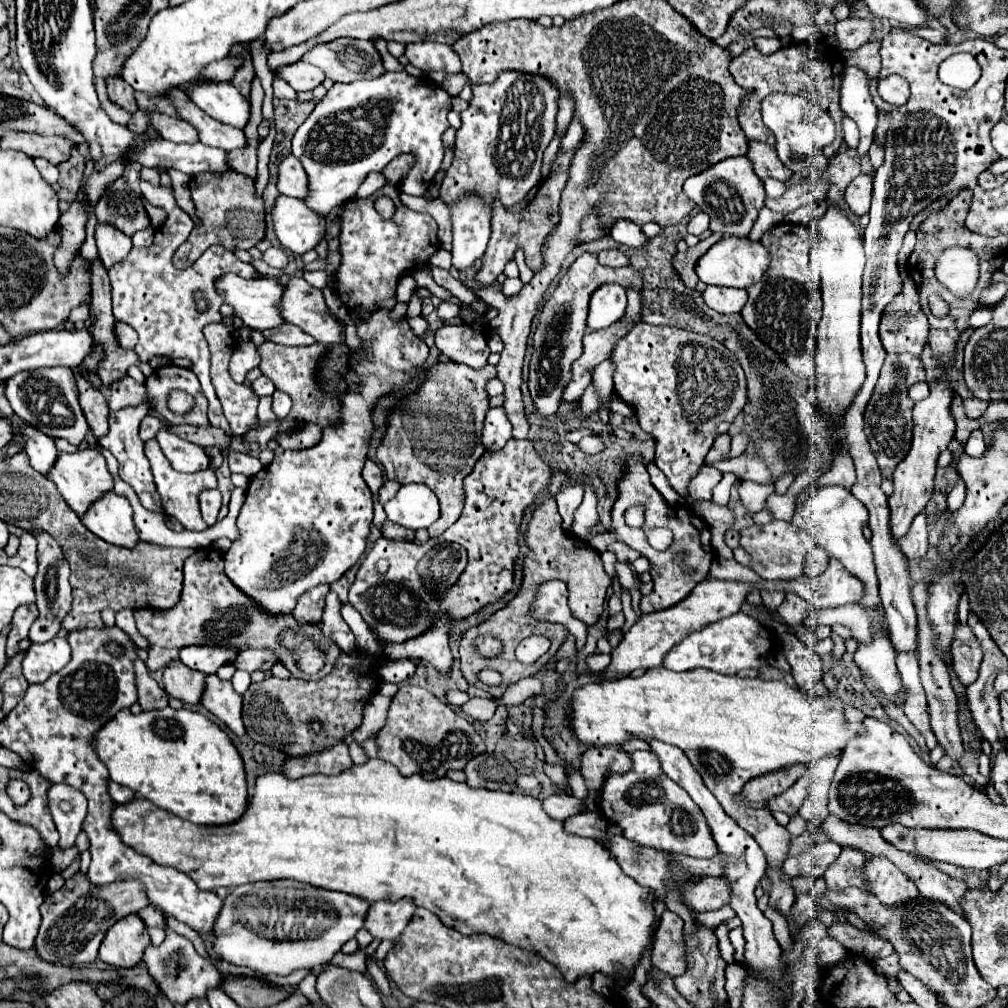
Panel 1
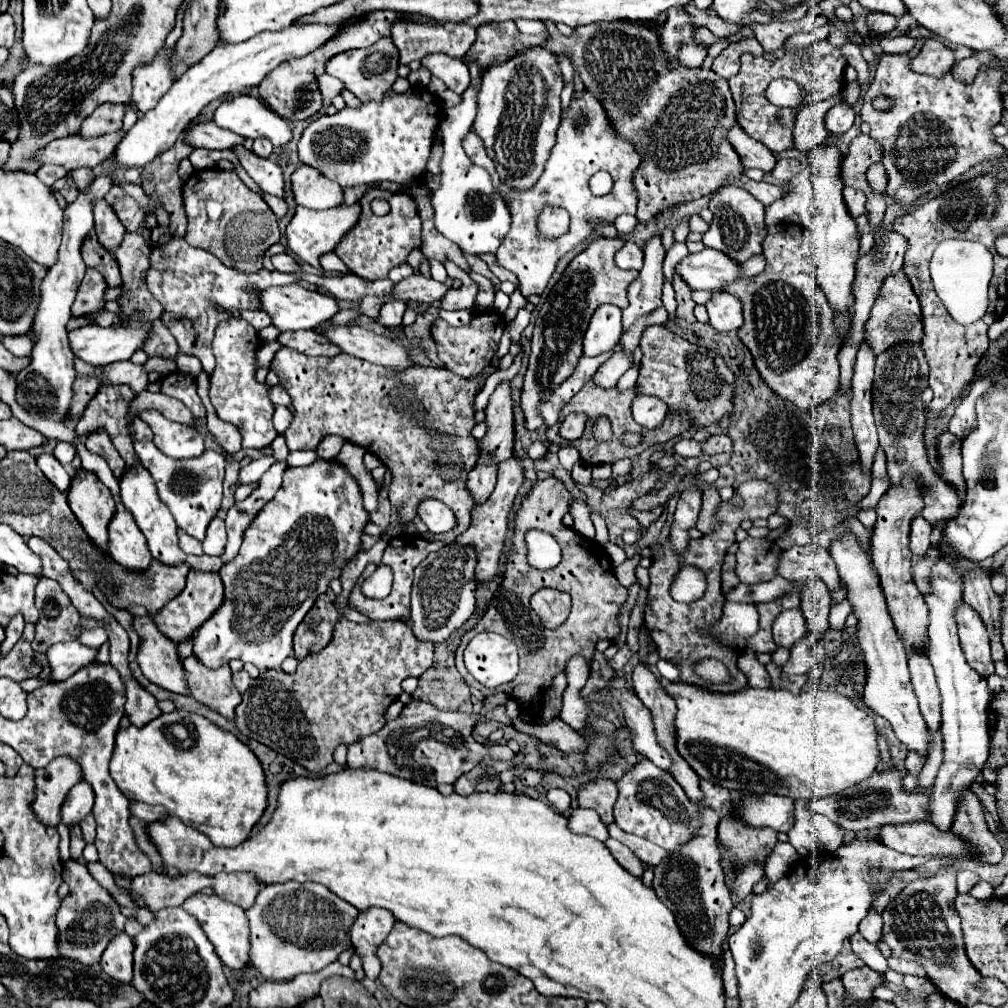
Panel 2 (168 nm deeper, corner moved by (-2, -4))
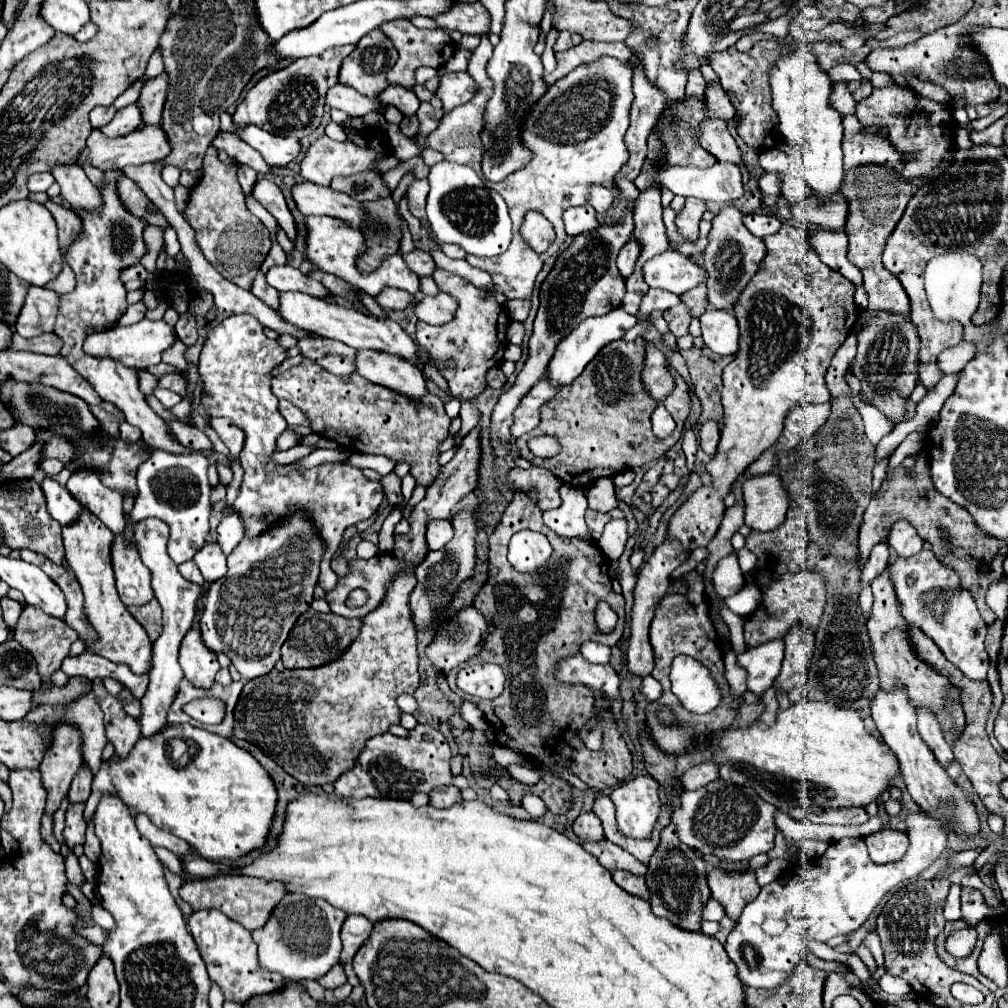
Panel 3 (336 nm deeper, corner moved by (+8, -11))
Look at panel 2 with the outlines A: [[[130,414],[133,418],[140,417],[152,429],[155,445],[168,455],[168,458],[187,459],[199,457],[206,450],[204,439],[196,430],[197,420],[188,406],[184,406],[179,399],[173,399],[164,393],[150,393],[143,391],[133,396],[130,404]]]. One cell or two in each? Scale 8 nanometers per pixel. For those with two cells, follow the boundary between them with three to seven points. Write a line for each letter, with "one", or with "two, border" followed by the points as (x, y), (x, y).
A: two, border (139, 416), (138, 414), (143, 409), (157, 409), (168, 418), (188, 424), (194, 428)

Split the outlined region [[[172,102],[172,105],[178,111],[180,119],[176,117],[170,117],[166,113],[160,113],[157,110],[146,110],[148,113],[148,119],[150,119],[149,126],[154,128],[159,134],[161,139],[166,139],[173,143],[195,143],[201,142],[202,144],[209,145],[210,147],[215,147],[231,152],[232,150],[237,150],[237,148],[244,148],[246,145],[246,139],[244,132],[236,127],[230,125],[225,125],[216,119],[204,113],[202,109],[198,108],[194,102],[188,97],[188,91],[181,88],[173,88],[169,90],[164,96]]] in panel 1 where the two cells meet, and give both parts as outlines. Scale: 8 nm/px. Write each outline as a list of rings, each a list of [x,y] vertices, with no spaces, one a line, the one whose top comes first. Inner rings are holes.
[[[173,88],[164,96],[172,102],[183,121],[194,127],[198,132],[199,142],[231,152],[237,148],[244,148],[246,139],[244,132],[236,127],[225,125],[204,113],[188,97],[188,91]]]
[[[146,110],[146,113],[148,113],[148,119],[150,119],[149,126],[160,134],[161,139],[173,143],[199,142],[198,132],[182,118],[170,117],[170,115],[160,113],[157,110]]]

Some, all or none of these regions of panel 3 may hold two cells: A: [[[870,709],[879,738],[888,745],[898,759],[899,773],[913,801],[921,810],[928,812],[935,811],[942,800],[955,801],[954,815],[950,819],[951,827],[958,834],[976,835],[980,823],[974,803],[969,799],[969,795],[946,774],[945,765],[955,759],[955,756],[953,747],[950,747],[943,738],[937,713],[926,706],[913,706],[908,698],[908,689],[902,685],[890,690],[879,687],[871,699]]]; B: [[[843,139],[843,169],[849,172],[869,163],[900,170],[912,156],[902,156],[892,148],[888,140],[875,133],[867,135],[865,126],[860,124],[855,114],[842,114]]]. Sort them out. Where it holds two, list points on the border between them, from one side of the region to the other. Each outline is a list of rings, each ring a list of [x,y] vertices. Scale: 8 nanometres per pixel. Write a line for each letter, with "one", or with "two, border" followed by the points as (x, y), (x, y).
A: two, border (915, 706), (914, 713), (917, 732), (929, 747), (933, 756), (944, 767)
B: one

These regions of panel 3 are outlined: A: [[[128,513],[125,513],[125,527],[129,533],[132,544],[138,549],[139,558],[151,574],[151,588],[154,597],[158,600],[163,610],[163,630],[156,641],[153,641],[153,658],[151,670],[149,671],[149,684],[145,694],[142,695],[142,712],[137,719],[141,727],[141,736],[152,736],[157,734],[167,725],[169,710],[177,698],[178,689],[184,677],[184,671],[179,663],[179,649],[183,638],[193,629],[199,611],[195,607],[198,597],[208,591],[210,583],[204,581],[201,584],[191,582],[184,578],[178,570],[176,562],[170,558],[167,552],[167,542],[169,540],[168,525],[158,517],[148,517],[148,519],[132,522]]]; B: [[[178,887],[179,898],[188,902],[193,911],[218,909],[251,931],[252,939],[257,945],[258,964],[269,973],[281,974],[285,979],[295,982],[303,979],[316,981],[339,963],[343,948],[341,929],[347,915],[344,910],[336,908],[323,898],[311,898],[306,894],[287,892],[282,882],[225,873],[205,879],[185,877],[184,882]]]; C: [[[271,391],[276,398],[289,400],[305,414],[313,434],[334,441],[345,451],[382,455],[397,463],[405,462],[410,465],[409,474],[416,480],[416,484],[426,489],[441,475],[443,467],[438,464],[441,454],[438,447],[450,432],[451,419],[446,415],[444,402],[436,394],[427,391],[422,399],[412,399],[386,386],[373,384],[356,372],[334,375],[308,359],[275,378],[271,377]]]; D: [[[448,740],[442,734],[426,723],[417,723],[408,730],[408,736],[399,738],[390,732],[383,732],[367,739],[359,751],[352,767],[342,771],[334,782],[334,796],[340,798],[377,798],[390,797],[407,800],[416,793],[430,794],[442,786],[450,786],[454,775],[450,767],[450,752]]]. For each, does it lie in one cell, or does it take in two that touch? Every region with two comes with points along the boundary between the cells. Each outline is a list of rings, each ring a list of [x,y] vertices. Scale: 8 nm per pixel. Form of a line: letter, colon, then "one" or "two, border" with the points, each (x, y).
A: one
B: two, border (287, 892), (273, 906), (265, 922), (257, 928), (250, 930)
C: one
D: one

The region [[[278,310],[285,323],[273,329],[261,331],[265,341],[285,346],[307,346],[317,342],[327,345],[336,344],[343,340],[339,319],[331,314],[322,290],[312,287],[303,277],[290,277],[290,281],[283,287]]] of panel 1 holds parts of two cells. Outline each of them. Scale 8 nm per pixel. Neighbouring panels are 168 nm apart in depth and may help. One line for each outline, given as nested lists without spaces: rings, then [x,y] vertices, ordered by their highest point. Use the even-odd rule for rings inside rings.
[[[290,277],[283,287],[278,310],[284,322],[297,325],[318,343],[339,343],[339,319],[327,307],[322,290],[312,287],[303,277]]]
[[[285,322],[283,325],[270,330],[261,331],[265,341],[285,346],[307,346],[317,343],[311,335],[305,333],[297,325]]]

